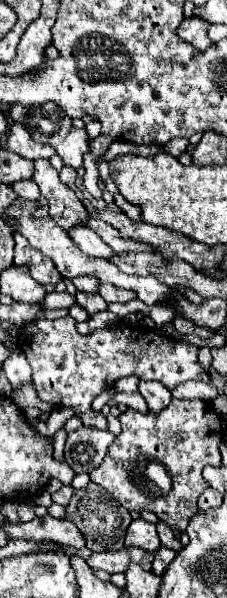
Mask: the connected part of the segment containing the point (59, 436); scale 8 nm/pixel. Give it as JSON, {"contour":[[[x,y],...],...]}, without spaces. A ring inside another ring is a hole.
{"contour":[[[60,427],[60,429],[54,433],[54,457],[56,457],[58,461],[64,461],[64,457],[62,457],[64,441],[66,441],[66,431],[64,431],[64,427]]]}

